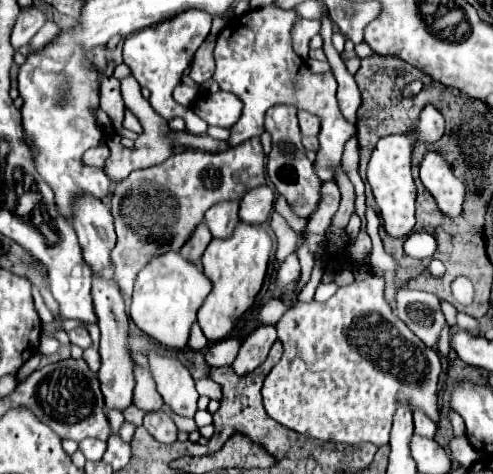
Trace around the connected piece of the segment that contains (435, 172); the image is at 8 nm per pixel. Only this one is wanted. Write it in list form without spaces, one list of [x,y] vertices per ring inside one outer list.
[[[427,152],[421,162],[421,182],[437,200],[439,208],[449,214],[457,216],[463,208],[465,198],[465,184],[459,182],[449,164],[437,152]]]

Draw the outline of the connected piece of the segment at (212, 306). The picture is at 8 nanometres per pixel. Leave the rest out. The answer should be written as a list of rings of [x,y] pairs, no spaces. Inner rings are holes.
[[[239,222],[231,238],[213,238],[203,254],[203,274],[213,282],[213,290],[197,314],[197,322],[207,340],[217,342],[229,338],[237,320],[253,306],[255,296],[263,286],[267,262],[271,254],[271,238],[261,226],[249,226]]]

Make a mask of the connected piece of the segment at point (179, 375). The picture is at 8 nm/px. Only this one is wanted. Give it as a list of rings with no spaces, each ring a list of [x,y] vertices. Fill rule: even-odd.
[[[147,352],[147,358],[163,402],[171,408],[171,412],[193,418],[197,412],[199,394],[189,370],[177,358],[167,354]]]

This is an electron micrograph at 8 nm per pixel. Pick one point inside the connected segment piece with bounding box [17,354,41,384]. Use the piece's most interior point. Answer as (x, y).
(30, 366)

